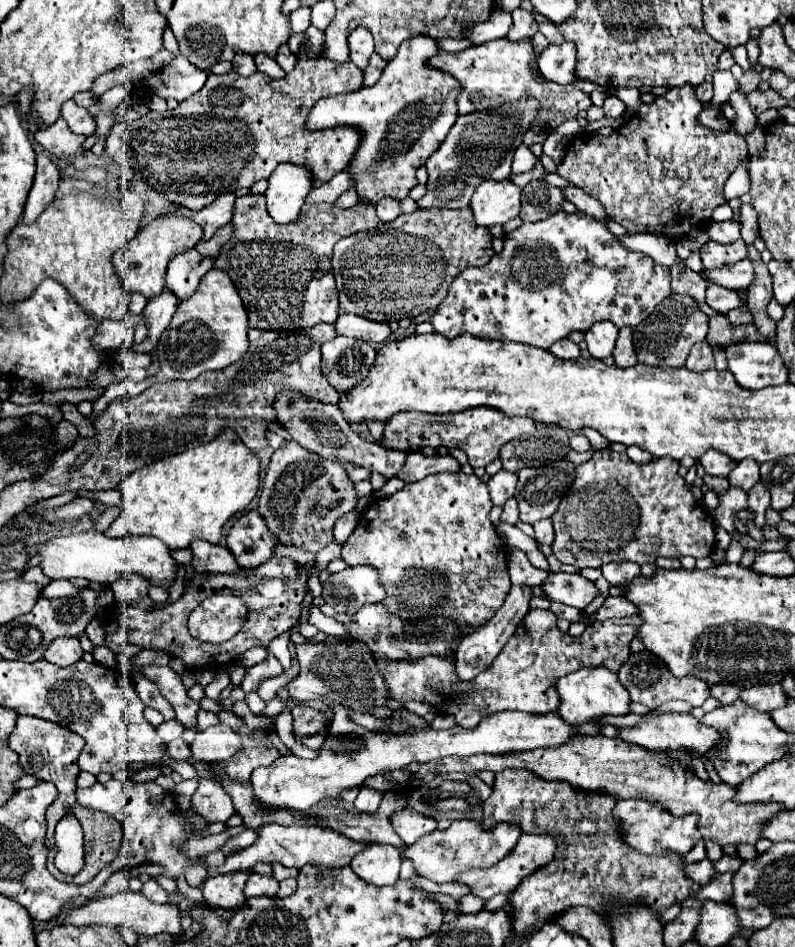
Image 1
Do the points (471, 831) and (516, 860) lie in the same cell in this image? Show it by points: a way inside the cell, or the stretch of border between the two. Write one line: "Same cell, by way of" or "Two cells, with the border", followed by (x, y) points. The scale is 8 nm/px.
Two cells, with the border (475, 867), (493, 866), (496, 862), (499, 862), (499, 859), (505, 858), (512, 851), (515, 843), (518, 842), (518, 838), (523, 833)

